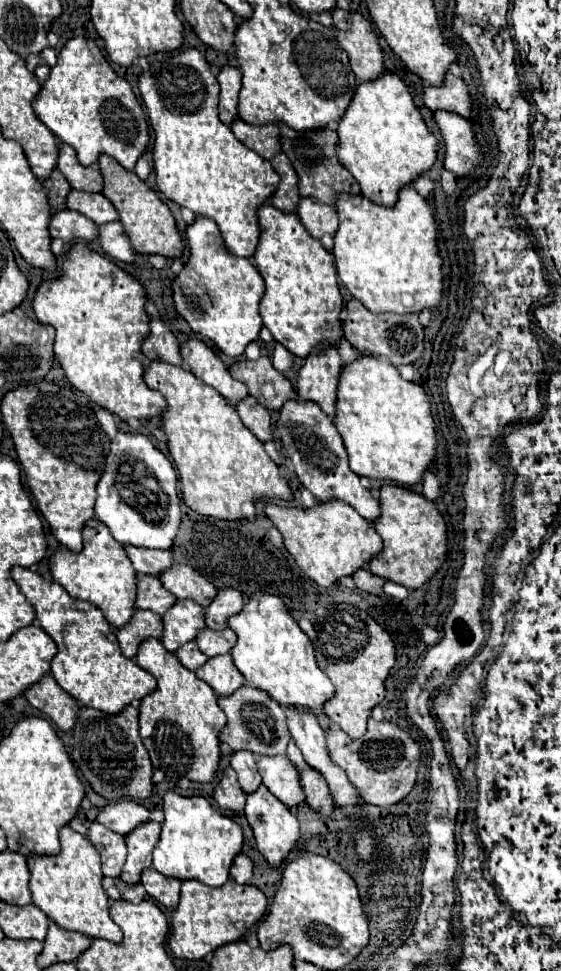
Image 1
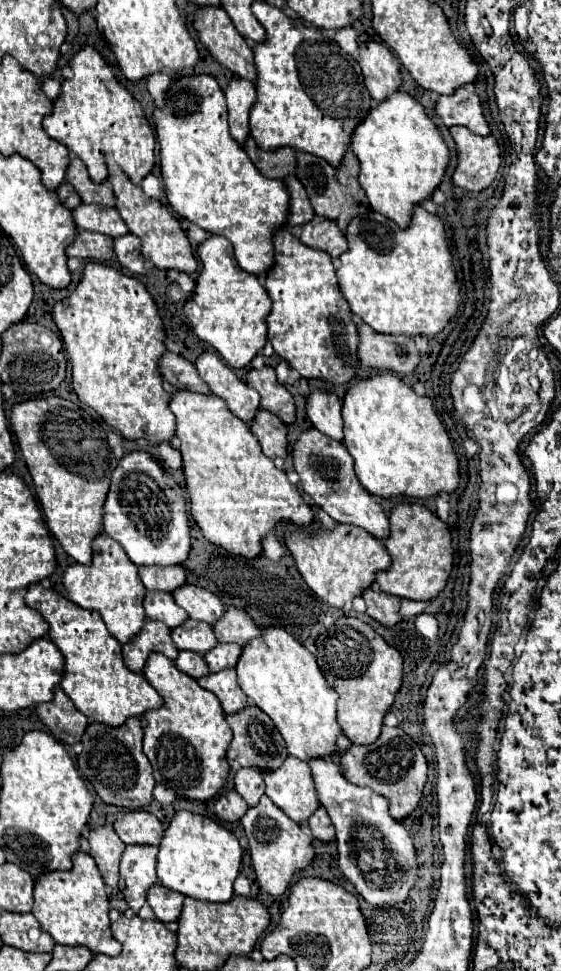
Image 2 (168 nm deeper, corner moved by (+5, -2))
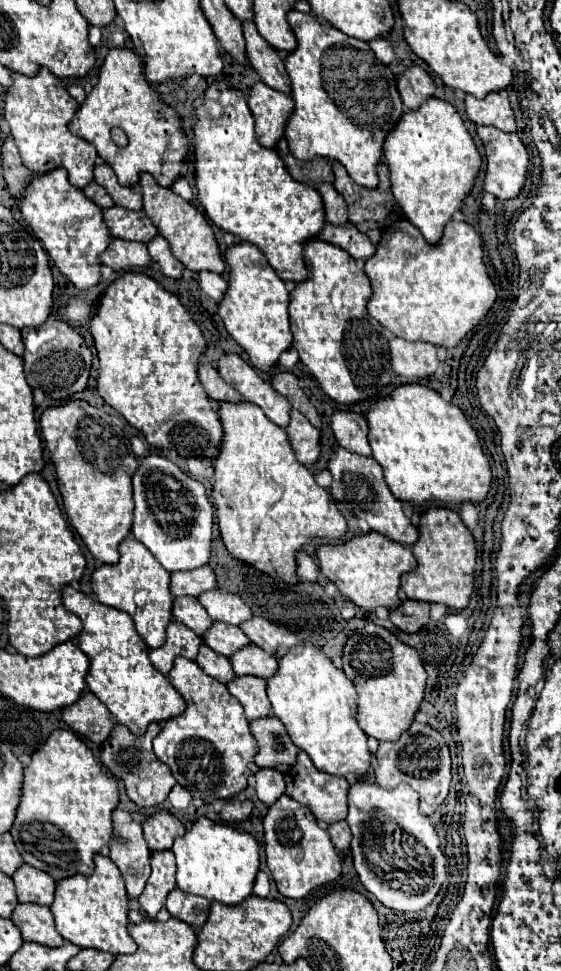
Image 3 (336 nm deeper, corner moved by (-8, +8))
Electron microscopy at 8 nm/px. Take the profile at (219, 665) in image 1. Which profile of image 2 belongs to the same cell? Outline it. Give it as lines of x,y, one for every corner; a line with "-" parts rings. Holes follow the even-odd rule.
221,670
219,674
207,674
203,678
197,678
197,684
201,688
211,690
219,698
219,702
227,714
237,712
247,706
247,696
243,694
243,690
237,684
235,670

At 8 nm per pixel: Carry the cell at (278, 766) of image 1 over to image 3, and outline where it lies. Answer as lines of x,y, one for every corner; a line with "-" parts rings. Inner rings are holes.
300,752
298,764
290,772
286,772
284,778
286,778
286,784
288,784
286,794
290,798
294,798
296,802
308,806
318,822
330,826
330,824
340,822
340,820
346,818
346,812
348,812
348,788
350,788
348,780
342,778
342,776
332,776
332,774
320,772
312,764
312,760
308,760
306,752

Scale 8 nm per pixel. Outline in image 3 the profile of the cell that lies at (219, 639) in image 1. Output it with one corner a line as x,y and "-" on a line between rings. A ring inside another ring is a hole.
250,644
248,648
242,648
236,652
236,656
230,658
236,676
258,676
258,678
270,678
276,674
278,662
268,652
260,652
258,646

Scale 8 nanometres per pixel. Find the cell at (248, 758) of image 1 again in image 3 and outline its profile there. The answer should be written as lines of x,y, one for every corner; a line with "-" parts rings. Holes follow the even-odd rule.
262,768
254,774
254,778
256,778
256,794
262,804
272,806
282,794
286,794
284,776
278,770

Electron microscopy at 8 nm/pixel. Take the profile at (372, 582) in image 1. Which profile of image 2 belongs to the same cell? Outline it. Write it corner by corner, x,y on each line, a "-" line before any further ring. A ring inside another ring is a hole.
367,588
363,590
363,600
367,602
367,614
385,624
385,626
395,626
399,620
401,620
401,614
399,614
399,598
393,596
393,594
385,594
385,592
379,592
379,590
373,590
373,588

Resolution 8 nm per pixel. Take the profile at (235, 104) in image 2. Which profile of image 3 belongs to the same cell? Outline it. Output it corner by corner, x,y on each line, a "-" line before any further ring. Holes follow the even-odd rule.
258,82
250,90
248,106
256,120
258,142
266,148
274,148
284,136
284,124
288,124
288,112
292,112
292,98

